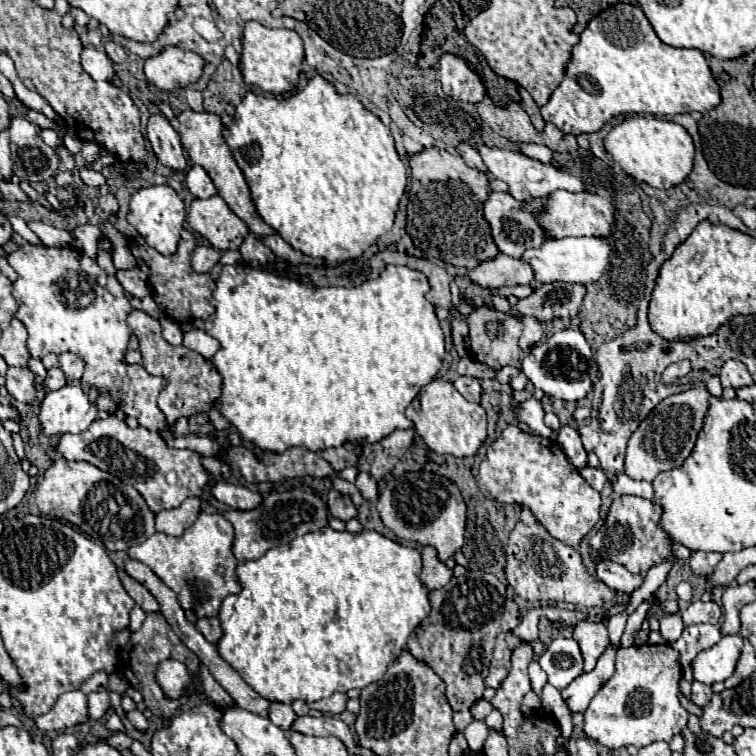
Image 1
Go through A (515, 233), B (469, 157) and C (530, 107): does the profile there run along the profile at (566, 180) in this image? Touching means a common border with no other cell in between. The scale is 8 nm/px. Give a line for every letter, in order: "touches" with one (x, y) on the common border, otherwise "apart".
A: touches (523, 201)
B: touches (482, 160)
C: apart

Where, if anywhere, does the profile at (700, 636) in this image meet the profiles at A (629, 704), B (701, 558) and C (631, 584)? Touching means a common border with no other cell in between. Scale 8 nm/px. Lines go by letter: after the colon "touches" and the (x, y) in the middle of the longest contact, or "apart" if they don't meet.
A: touches (677, 653)
B: apart
C: apart

